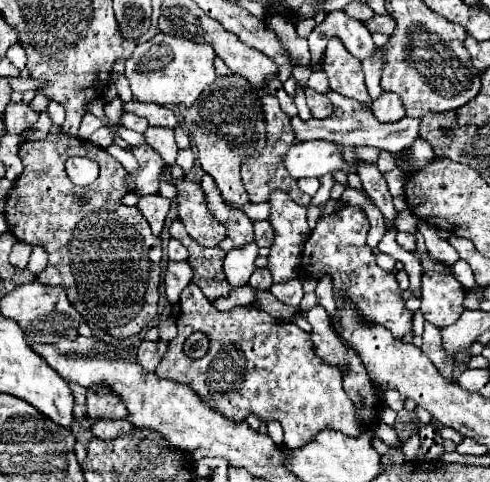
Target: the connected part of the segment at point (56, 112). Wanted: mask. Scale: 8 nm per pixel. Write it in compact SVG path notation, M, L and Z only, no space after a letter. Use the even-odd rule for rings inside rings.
M51 101L49 107L47 107L47 111L49 111L49 117L51 117L53 125L59 125L59 127L61 127L63 121L65 121L65 109L63 109L63 105Z

